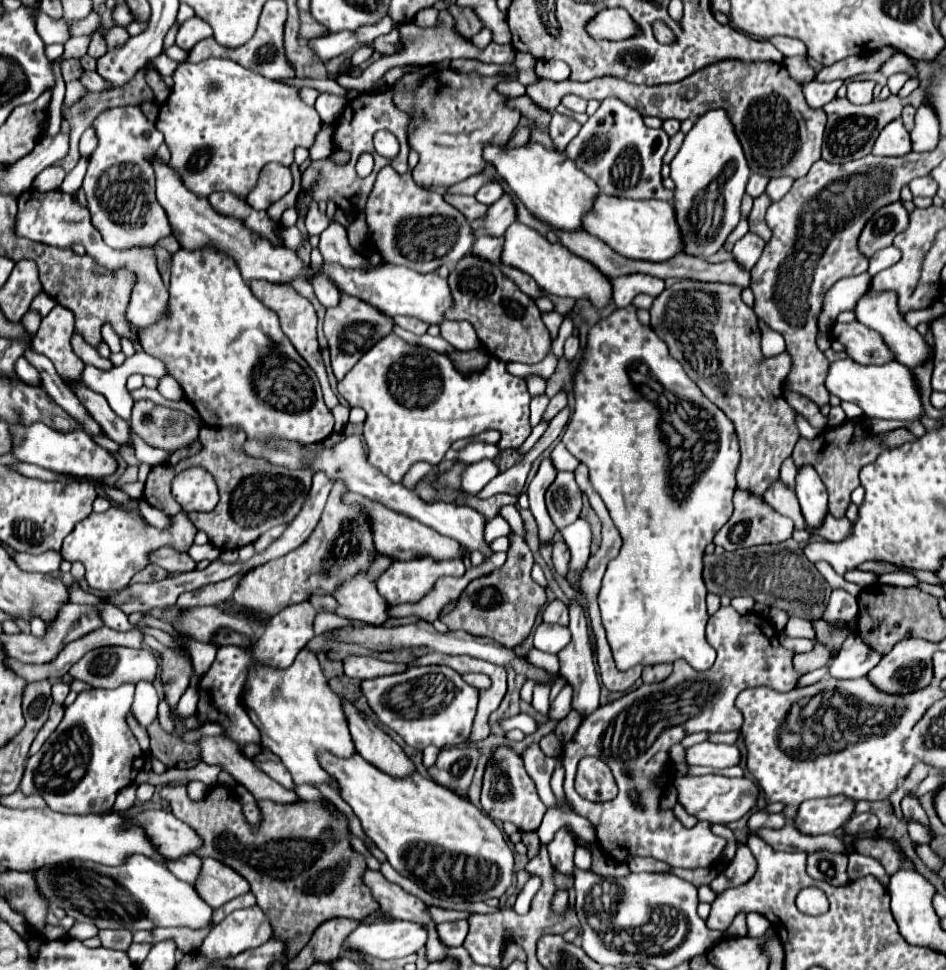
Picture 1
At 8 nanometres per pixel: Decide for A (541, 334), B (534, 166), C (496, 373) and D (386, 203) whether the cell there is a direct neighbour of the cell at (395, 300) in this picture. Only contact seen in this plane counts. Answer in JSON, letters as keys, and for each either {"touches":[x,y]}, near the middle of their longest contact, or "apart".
{"A":{"touches":[452,296]},"B":"apart","C":"apart","D":{"touches":[411,269]}}

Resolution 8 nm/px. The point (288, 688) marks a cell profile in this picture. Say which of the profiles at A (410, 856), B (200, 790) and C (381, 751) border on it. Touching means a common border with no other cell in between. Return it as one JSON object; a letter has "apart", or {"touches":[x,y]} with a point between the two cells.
{"A":{"touches":[328,770]},"B":"apart","C":{"touches":[348,726]}}

